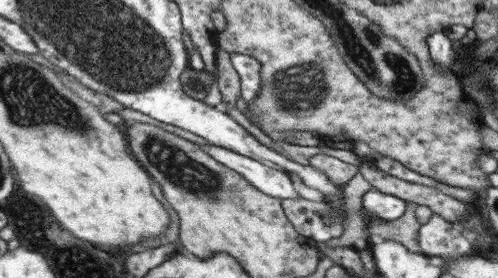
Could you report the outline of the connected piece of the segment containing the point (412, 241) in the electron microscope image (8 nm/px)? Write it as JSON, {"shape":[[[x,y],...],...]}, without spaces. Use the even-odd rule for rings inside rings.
{"shape":[[[407,202],[403,215],[395,220],[385,220],[376,217],[366,218],[368,220],[368,245],[381,243],[383,240],[395,240],[403,244],[409,252],[423,255],[423,251],[417,242],[419,233],[419,222],[416,221],[414,210],[417,207],[413,202]]]}

